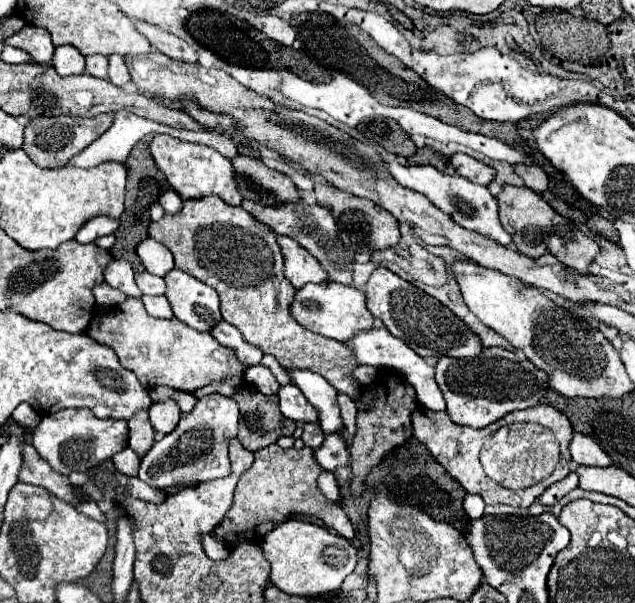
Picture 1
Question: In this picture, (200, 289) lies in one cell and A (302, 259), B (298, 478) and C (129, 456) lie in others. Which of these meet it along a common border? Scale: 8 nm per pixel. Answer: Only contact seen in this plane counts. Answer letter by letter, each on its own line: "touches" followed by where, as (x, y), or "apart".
A: apart
B: apart
C: apart

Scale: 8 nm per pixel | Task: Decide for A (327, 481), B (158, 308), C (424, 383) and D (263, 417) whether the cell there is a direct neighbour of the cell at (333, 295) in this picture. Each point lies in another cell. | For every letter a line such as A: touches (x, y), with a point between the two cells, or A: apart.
A: apart
B: apart
C: touches (358, 332)
D: apart

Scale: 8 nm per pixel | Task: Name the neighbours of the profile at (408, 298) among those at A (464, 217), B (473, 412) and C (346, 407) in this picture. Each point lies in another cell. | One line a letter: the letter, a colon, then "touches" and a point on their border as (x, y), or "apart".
A: apart
B: touches (462, 357)
C: apart

